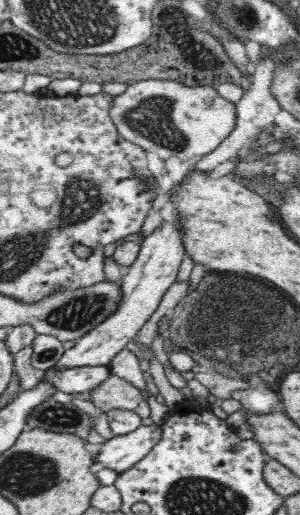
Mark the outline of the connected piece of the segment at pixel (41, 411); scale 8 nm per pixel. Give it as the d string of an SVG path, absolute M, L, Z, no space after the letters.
M49 399L28 415L25 429L40 427L54 432L76 433L88 440L93 424L90 416L73 402L60 403Z

